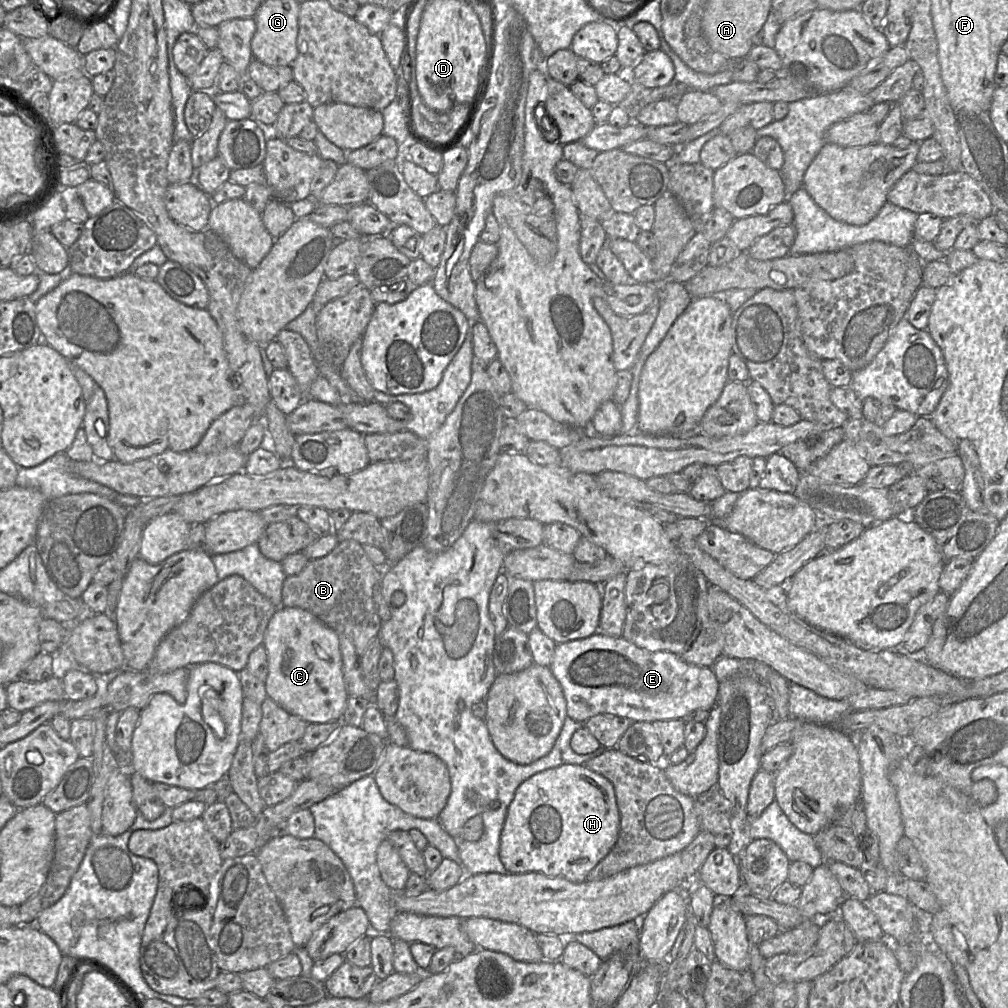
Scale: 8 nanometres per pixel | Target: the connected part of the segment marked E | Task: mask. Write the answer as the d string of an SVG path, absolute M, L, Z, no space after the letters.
M599 631L585 639L558 644L550 669L563 689L567 717L582 724L599 714L625 717L633 722L683 719L698 709L710 711L718 699L719 681L712 667L689 664L667 651L649 652L622 636L611 637Z

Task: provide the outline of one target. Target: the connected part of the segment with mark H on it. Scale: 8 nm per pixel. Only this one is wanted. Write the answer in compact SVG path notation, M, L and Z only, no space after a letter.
M565 764L537 773L519 785L508 807L499 856L506 870L512 874L537 872L580 883L610 853L619 831L620 813L611 782L586 765Z

